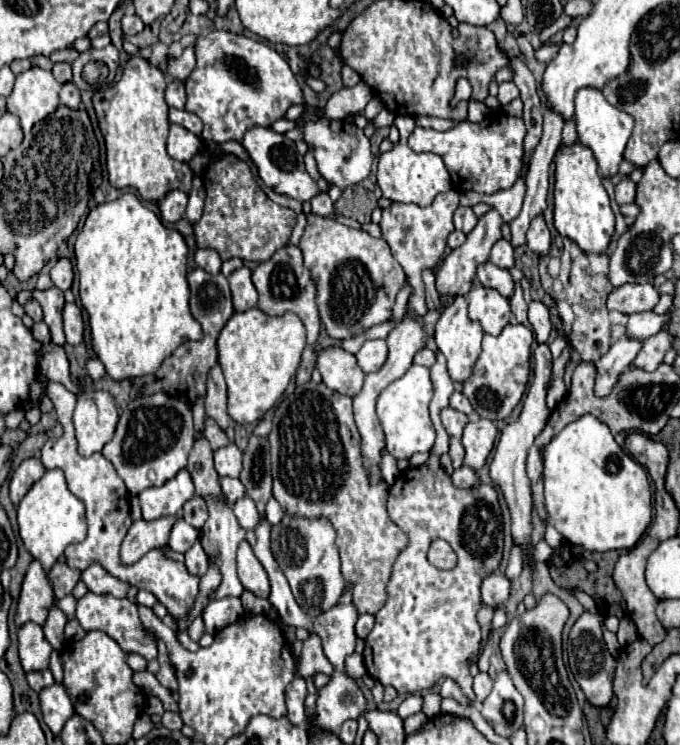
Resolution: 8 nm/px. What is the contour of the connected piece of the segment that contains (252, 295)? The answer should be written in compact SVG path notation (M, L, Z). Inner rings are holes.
M246 266L234 270L228 276L230 282L230 290L232 290L232 300L234 300L234 310L236 312L244 312L256 306L258 302L258 292L254 290L252 278L250 278L250 270Z

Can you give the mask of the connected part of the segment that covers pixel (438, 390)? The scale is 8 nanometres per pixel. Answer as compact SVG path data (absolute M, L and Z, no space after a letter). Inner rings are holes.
M436 352L436 364L430 372L434 386L430 418L436 428L436 442L430 458L418 468L406 468L390 488L388 514L408 534L410 544L394 564L388 582L388 602L376 614L376 626L366 638L364 666L372 678L382 686L394 686L398 694L422 692L432 688L440 678L454 678L474 702L470 662L474 662L482 640L476 620L476 612L482 606L480 584L488 574L498 570L502 560L502 514L498 494L492 486L476 484L468 490L456 488L440 464L440 454L448 452L450 440L440 422L440 412L448 406L448 398L454 392L442 352ZM438 538L446 540L458 556L452 570L440 570L426 560L428 546Z

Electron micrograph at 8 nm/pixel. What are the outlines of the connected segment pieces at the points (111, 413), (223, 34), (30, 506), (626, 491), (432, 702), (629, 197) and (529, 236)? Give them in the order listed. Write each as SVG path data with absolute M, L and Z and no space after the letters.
M82 392L74 410L74 428L78 440L78 452L90 456L100 452L106 442L112 440L118 424L118 412L114 398L104 392Z
M212 28L208 36L200 36L194 44L196 48L196 60L198 66L186 80L186 110L196 114L204 122L202 130L202 140L212 140L216 144L228 142L228 140L242 140L244 132L252 126L272 126L278 118L284 118L284 112L292 104L302 104L304 96L302 90L286 64L286 60L270 46L264 42L246 38L246 36L236 36L226 30L216 30Z
M46 470L44 476L30 488L30 492L18 504L20 538L26 550L46 570L62 556L66 546L82 542L86 538L86 514L82 502L68 490L62 470Z
M592 414L570 422L544 448L544 506L548 522L572 544L590 552L632 548L652 520L652 492L648 472L614 440L610 428Z
M429 693L423 697L422 712L428 719L432 719L441 713L442 697L436 693Z
M622 178L618 184L616 184L616 202L622 206L622 204L630 204L634 202L636 198L636 184L630 180L630 178Z
M536 216L530 222L530 228L526 232L526 244L536 252L536 254L548 254L550 252L550 230L544 222L544 216Z

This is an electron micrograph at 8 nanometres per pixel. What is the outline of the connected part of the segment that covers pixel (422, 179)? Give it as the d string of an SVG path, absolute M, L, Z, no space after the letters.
M408 142L394 144L392 150L380 154L378 158L378 186L382 190L382 196L394 202L414 202L418 206L430 206L436 194L450 190L450 176L448 170L438 158L438 154L432 152L414 152Z

